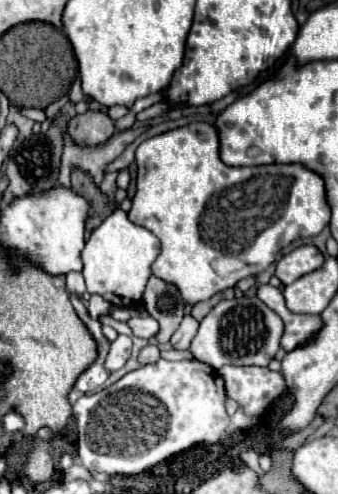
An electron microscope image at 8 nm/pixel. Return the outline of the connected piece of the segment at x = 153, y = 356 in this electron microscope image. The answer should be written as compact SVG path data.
M145 346L139 352L139 364L153 364L159 360L159 348L157 346Z

